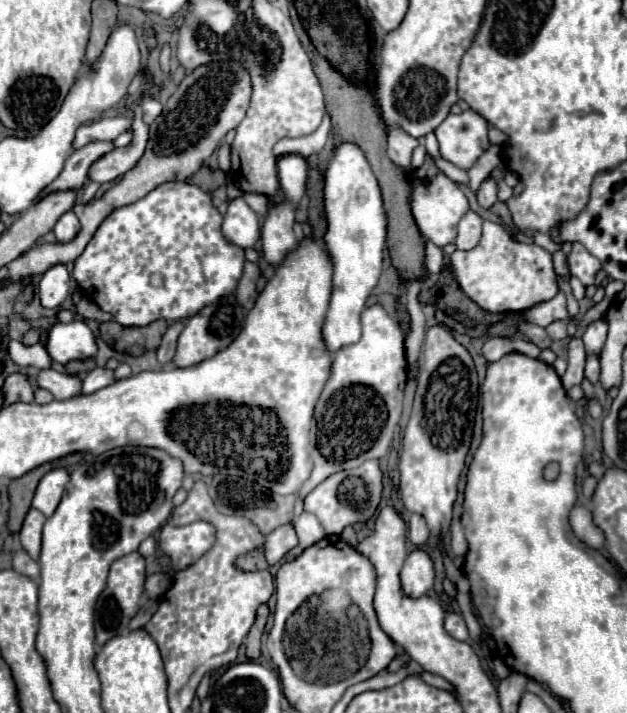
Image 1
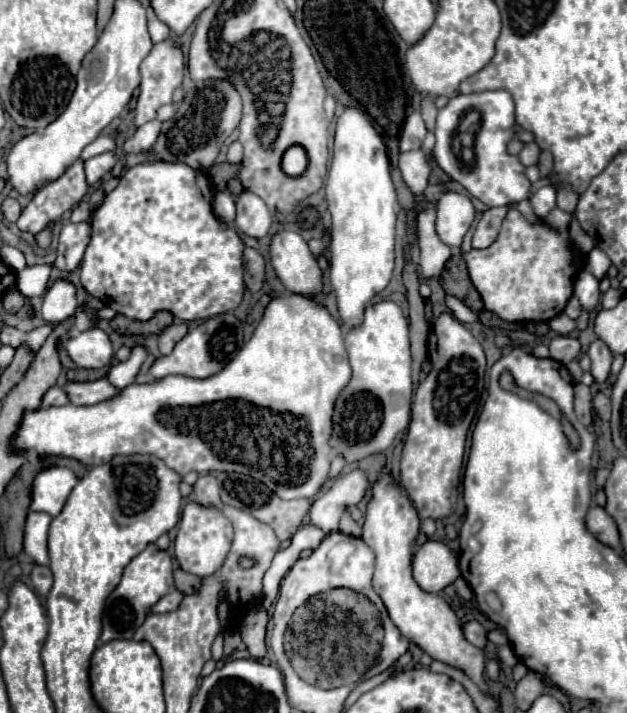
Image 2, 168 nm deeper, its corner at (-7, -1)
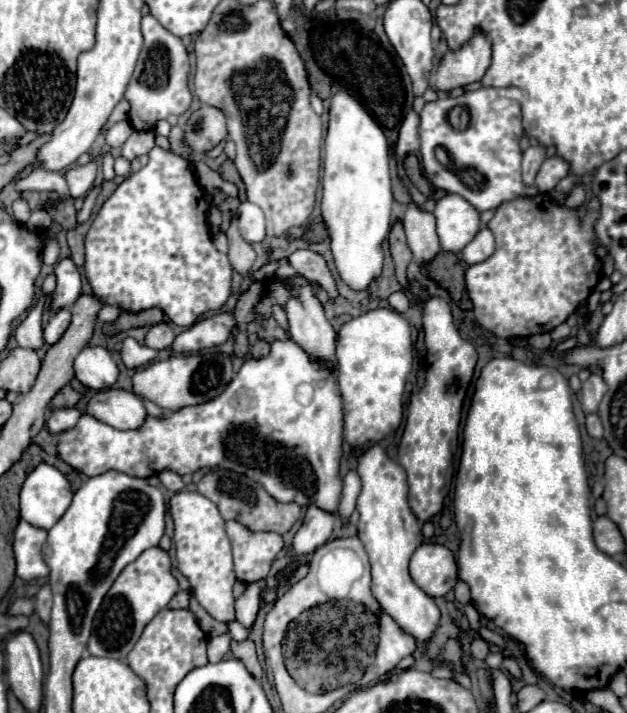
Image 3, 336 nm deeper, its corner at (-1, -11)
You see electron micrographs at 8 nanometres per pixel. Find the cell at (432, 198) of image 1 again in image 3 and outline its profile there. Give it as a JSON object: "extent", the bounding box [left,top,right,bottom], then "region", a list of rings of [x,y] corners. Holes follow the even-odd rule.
{"extent":[434,195,480,251],"region":[[[446,195],[434,209],[438,221],[438,239],[444,251],[462,251],[480,231],[478,211],[460,195]]]}

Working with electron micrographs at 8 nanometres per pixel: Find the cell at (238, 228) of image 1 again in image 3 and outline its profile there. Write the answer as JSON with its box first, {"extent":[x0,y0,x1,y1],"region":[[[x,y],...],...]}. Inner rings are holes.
{"extent":[238,201,266,243],"region":[[[244,201],[238,207],[238,231],[248,243],[260,243],[266,237],[264,213],[260,211],[260,207],[256,207],[250,201]]]}

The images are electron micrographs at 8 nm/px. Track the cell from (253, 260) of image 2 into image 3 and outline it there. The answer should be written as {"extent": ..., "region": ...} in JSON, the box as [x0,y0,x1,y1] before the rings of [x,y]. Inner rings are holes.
{"extent":[226,217,256,277],"region":[[[232,217],[232,223],[226,231],[228,235],[228,259],[232,263],[232,269],[236,273],[240,273],[242,277],[246,277],[254,265],[254,259],[256,259],[256,253],[252,249],[250,243],[246,243],[240,233],[238,233],[238,227],[236,227],[236,217]]]}

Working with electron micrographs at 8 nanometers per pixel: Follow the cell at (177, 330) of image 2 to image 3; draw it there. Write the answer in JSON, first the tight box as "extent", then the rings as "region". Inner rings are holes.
{"extent":[146,323,176,351],"region":[[[158,323],[158,325],[154,325],[154,327],[148,329],[146,347],[156,349],[156,351],[162,351],[162,349],[166,349],[166,347],[172,345],[174,337],[176,335],[174,335],[174,331],[172,331],[172,327],[168,323]]]}

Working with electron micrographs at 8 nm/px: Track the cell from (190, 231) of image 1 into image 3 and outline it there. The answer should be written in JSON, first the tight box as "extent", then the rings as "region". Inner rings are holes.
{"extent":[84,147,232,329],"region":[[[154,147],[148,157],[148,165],[124,179],[92,221],[86,235],[84,271],[96,299],[128,313],[158,307],[170,323],[188,329],[206,311],[218,311],[224,307],[232,293],[232,265],[228,255],[220,253],[212,243],[206,223],[210,203],[194,179],[192,165],[184,157],[160,147]]]}

